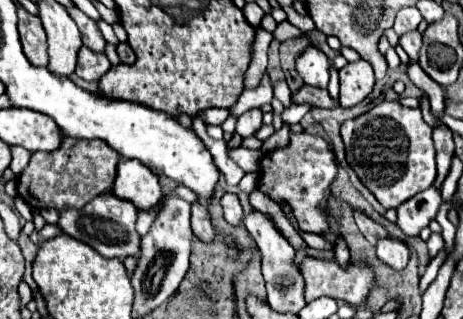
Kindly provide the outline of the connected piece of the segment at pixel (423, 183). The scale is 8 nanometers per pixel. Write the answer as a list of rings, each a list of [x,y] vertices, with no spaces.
[[[381,102],[363,116],[343,122],[341,138],[349,166],[383,208],[397,208],[407,198],[429,188],[437,176],[431,126],[423,120],[419,108],[407,108],[399,102]]]

